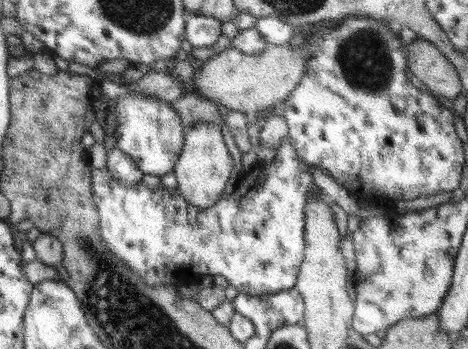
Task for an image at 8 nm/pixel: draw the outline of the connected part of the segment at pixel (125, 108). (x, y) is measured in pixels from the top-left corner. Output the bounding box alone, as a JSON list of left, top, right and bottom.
[116,92,186,176]

